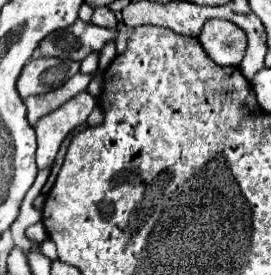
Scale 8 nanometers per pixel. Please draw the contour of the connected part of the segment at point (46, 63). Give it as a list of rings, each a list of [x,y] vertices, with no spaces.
[[[37,58],[29,60],[19,76],[17,90],[21,98],[33,94],[45,94],[59,84],[67,82],[71,76],[79,72],[79,62],[61,60],[61,58]]]

